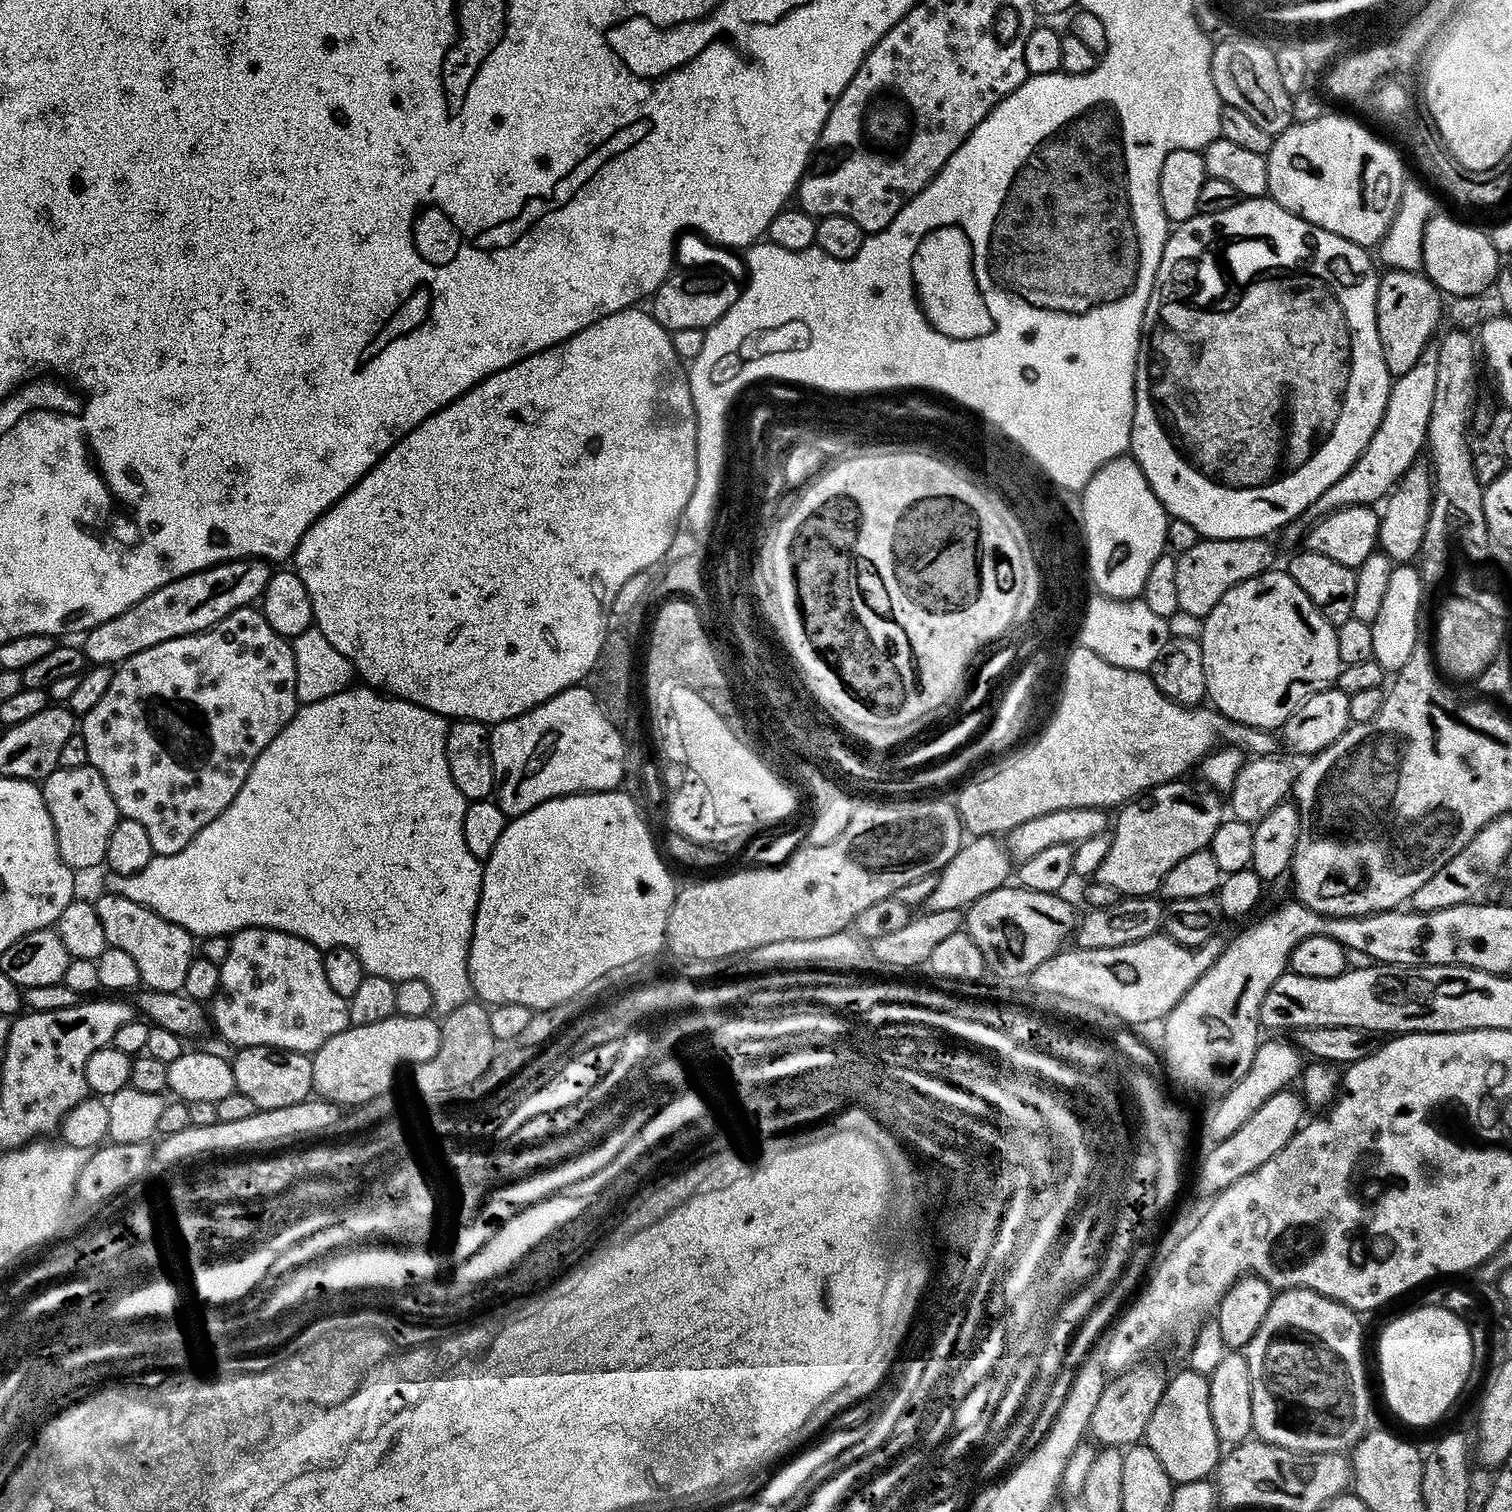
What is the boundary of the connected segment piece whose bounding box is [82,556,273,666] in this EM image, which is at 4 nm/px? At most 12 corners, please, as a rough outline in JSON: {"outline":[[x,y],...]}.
{"outline":[[246,556],[178,578],[83,633],[92,666],[205,632],[255,605],[272,573]]}

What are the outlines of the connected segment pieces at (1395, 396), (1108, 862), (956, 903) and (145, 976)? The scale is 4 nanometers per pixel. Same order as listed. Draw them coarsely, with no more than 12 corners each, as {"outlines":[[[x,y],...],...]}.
{"outlines":[[[1438,347],[1393,379],[1351,470],[1309,506],[1315,522],[1372,506],[1428,443]],[[1183,779],[1119,809],[1095,883],[1151,896],[1225,819]],[[995,835],[969,839],[940,869],[927,911],[963,910],[1009,883]],[[95,897],[109,948],[140,984],[180,992],[194,937],[130,898]]]}

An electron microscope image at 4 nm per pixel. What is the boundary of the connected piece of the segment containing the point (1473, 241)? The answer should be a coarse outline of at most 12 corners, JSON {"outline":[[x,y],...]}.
{"outline":[[1433,215],[1422,271],[1455,298],[1502,271],[1487,231]]}

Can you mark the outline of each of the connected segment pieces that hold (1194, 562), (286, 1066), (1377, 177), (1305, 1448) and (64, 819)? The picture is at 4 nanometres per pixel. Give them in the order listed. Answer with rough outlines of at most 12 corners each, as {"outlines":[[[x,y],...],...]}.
{"outlines":[[[1201,538],[1176,556],[1178,606],[1206,617],[1269,571],[1268,538]],[[270,1046],[239,1049],[236,1091],[259,1110],[313,1095],[312,1056]],[[1358,121],[1292,123],[1267,195],[1365,250],[1406,183]],[[1277,1291],[1246,1346],[1255,1439],[1347,1453],[1368,1424],[1353,1309]],[[91,764],[42,782],[58,854],[101,867],[118,819]]]}

